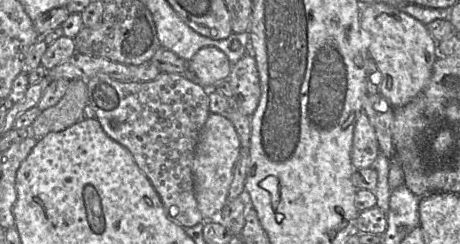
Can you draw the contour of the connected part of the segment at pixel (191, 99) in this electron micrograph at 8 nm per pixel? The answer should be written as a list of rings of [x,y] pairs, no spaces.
[[[160,73],[159,76],[156,77],[154,80],[148,82],[127,82],[127,83],[116,81],[106,76],[97,76],[90,79],[86,83],[86,85],[88,91],[88,105],[94,109],[95,119],[97,119],[104,132],[111,139],[124,146],[131,153],[139,168],[149,179],[154,189],[160,196],[168,217],[172,221],[180,224],[184,228],[193,227],[200,223],[204,223],[204,218],[199,210],[194,191],[193,160],[198,145],[199,136],[210,115],[208,89],[203,87],[198,82],[194,82],[187,79],[184,75],[172,73]]]

